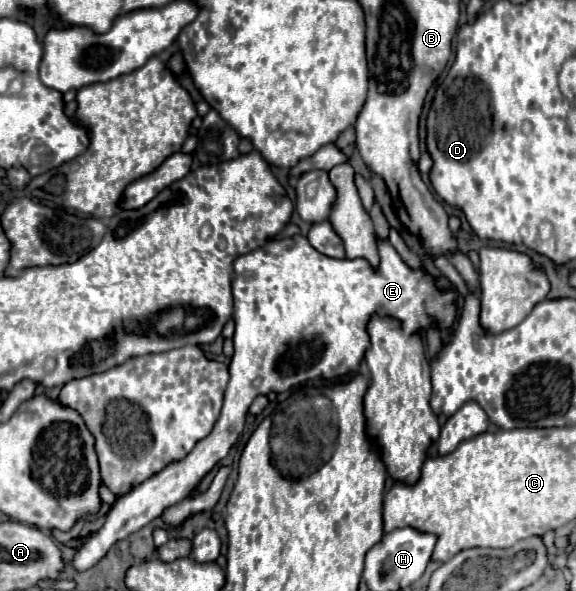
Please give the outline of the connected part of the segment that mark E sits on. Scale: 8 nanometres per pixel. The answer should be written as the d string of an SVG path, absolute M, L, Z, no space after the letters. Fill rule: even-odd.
M296 234L282 240L270 240L262 248L256 248L236 258L234 262L236 276L232 278L234 322L236 322L234 356L230 362L230 382L224 394L222 414L214 424L214 430L204 440L200 440L184 460L168 464L162 472L148 478L140 486L132 488L126 496L120 496L112 506L112 510L108 512L104 526L76 550L72 558L74 570L84 572L92 568L106 556L106 552L112 548L114 542L124 540L132 532L138 532L154 518L158 518L166 508L188 498L190 492L198 486L198 482L216 466L216 462L220 462L228 454L230 446L238 440L244 428L244 418L248 414L248 408L258 394L286 392L306 380L318 380L318 378L332 380L358 370L366 350L370 348L370 336L366 332L366 326L372 314L392 316L400 320L402 328L408 334L422 334L430 328L450 328L454 324L458 314L458 304L456 304L458 294L454 290L438 290L434 276L428 274L426 270L410 268L388 240L378 238L378 254L380 254L380 266L374 270L370 262L364 258L338 260L320 254L310 246L306 236ZM254 380L260 380L260 384L254 386Z

